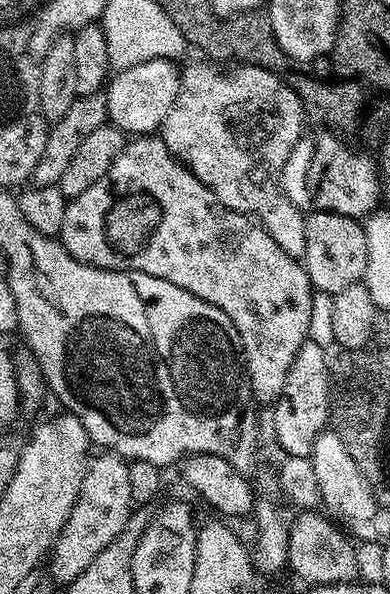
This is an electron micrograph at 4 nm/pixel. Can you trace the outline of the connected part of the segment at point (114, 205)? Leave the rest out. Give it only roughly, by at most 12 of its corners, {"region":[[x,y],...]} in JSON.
{"region":[[159,135],[69,199],[83,264],[218,306],[280,399],[314,289]]}

